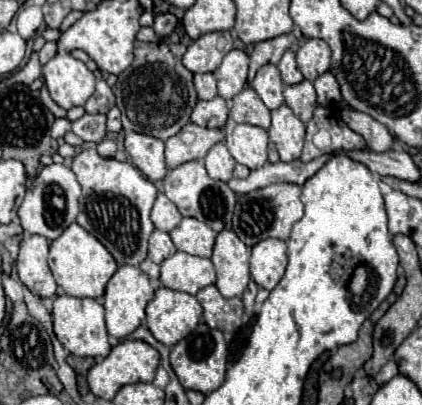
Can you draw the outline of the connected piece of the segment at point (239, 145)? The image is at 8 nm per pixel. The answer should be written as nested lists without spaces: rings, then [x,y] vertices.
[[[236,124],[226,136],[226,146],[238,164],[254,170],[266,164],[268,132],[252,124]]]

